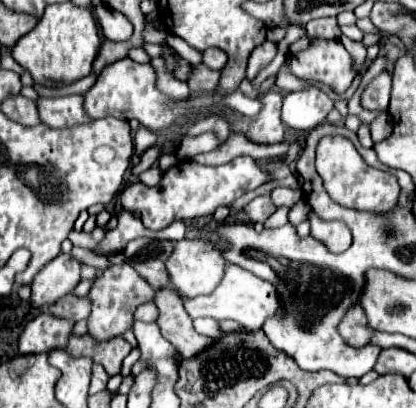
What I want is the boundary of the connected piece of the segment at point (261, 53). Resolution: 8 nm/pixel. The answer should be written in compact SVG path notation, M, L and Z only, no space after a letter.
M266 40L260 46L256 46L254 52L250 54L250 60L248 60L248 70L246 70L248 80L252 80L260 72L262 66L270 64L274 60L274 56L276 56L276 42Z

